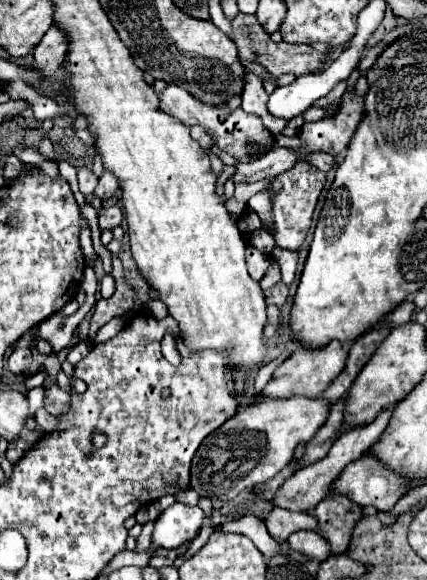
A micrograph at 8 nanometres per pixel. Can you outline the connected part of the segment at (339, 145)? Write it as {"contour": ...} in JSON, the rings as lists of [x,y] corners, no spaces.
{"contour":[[[352,88],[344,92],[342,108],[330,116],[316,122],[306,122],[298,136],[306,142],[304,150],[296,150],[298,154],[308,154],[314,150],[324,150],[330,154],[340,154],[350,142],[350,136],[354,134],[354,128],[358,126],[358,120],[362,116],[362,98],[352,96]]]}

